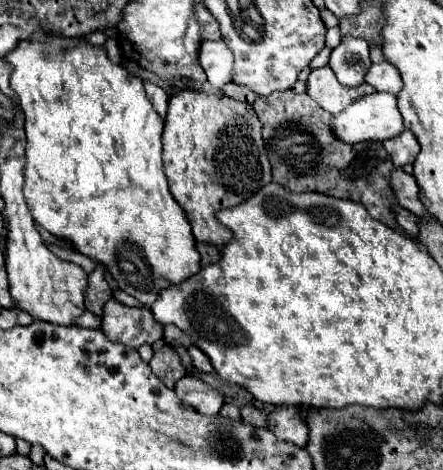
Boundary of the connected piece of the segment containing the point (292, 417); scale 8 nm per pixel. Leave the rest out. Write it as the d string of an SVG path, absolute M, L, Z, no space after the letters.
M293 405L287 407L277 407L273 413L267 415L267 429L283 441L289 441L297 447L307 445L307 435L309 429L299 417L299 409Z

